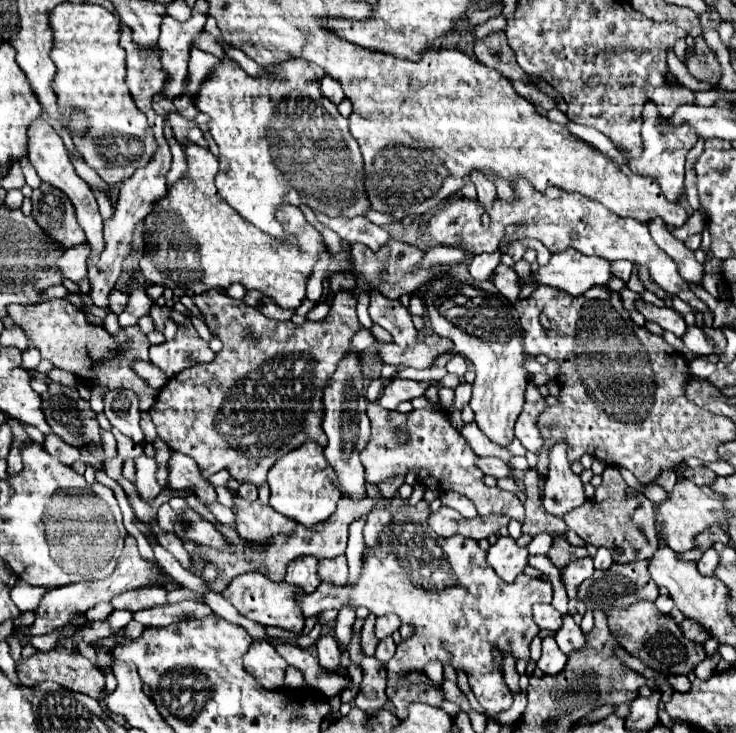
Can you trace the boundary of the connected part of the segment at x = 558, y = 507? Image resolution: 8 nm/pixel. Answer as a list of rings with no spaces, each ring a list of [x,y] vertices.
[[[558,440],[552,446],[548,458],[550,472],[544,484],[544,508],[546,512],[562,518],[566,512],[580,506],[586,500],[584,486],[582,480],[570,468],[566,456],[566,440]]]

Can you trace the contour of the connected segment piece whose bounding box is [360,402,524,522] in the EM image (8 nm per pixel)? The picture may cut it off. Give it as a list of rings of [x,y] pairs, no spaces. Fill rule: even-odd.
[[[368,404],[368,418],[372,426],[372,436],[368,440],[368,446],[360,452],[362,464],[366,468],[366,480],[380,484],[386,482],[398,474],[416,472],[418,480],[428,484],[430,488],[440,490],[454,490],[470,498],[478,510],[480,516],[488,514],[504,514],[512,520],[524,522],[524,506],[518,500],[516,494],[504,492],[500,488],[488,488],[484,484],[484,474],[476,466],[478,456],[472,452],[472,448],[466,444],[462,434],[452,426],[446,412],[428,410],[428,412],[410,412],[410,414],[398,414],[394,410],[386,410],[380,404]],[[404,434],[406,440],[400,440],[398,436]]]

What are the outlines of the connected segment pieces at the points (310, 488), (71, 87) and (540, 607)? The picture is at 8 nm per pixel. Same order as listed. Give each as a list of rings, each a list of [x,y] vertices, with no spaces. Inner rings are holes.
[[[302,444],[280,458],[268,472],[268,486],[270,506],[302,526],[314,526],[330,518],[336,510],[336,502],[340,500],[338,488],[330,484],[330,468],[326,468],[326,460],[322,460],[322,446],[318,444]]]
[[[62,4],[50,12],[50,26],[54,30],[54,50],[52,60],[58,68],[54,78],[54,92],[58,96],[58,104],[62,112],[72,112],[72,108],[82,108],[88,112],[88,130],[86,136],[72,134],[76,148],[80,150],[84,162],[94,168],[100,178],[110,184],[122,184],[130,178],[138,168],[146,166],[150,158],[156,154],[158,144],[154,140],[152,128],[146,122],[146,116],[136,108],[128,84],[126,84],[126,50],[120,46],[120,20],[110,10],[96,4]]]
[[[536,604],[534,606],[534,622],[540,628],[556,632],[562,626],[562,614],[550,604]]]

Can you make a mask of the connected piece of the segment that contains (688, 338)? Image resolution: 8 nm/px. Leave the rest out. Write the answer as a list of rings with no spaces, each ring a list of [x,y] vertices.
[[[696,325],[687,327],[682,340],[684,340],[686,348],[694,354],[712,354],[712,344],[706,344],[704,330]]]

